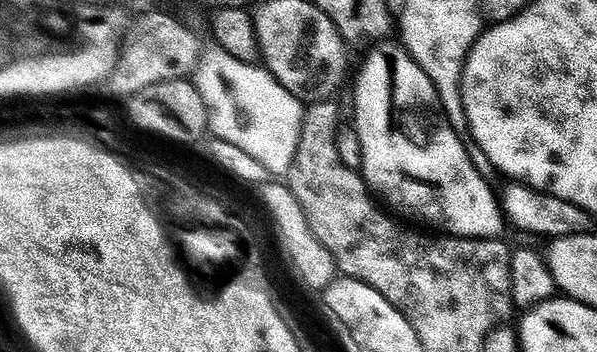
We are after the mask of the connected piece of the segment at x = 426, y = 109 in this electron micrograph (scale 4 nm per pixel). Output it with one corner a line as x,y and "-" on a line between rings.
388,53
388,79
356,79
353,86
352,123
358,128
364,153
361,174
371,192
378,197
383,195
392,206
407,211
412,218
431,223
434,226
431,228
467,239
499,238
508,223
496,193
490,189
491,184
482,176
481,170
472,165
471,152
466,151
467,144
462,142
446,119
436,85
417,61
398,63
398,59

